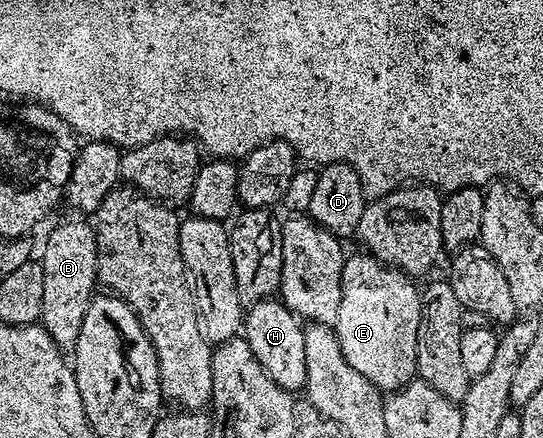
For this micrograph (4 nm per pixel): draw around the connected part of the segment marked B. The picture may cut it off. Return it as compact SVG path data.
M90 221L63 222L51 230L43 246L41 261L45 272L45 296L39 317L44 330L63 352L74 351L81 332L81 320L97 290L97 240Z

